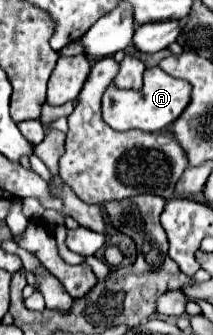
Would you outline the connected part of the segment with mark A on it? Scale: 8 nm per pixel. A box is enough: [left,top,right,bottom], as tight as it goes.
[101,67,191,133]

